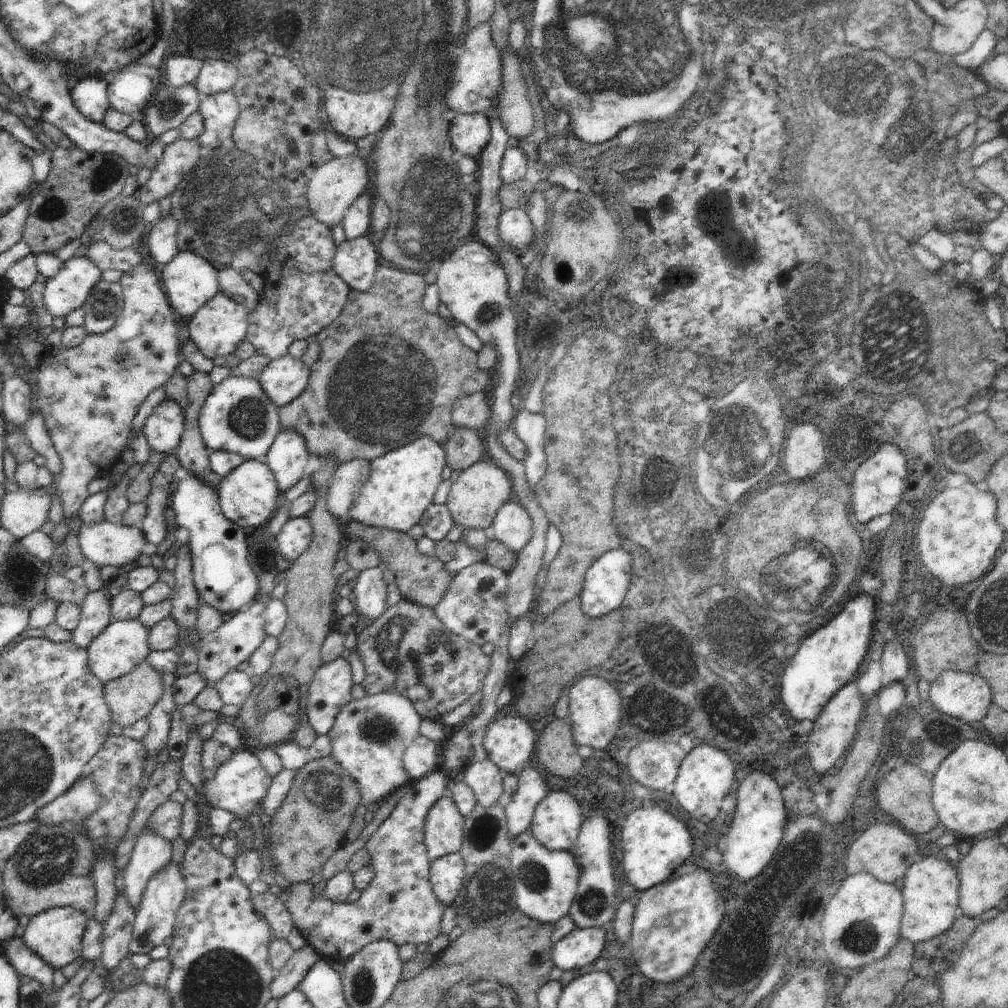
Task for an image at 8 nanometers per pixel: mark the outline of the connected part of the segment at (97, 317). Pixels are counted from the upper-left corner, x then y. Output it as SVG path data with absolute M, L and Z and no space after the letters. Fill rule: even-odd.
M100 280L84 302L86 312L85 330L89 334L100 334L110 330L120 318L123 293L119 282L108 283Z

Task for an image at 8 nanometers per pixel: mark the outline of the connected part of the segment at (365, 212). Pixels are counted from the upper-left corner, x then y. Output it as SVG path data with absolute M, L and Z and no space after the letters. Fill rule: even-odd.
M360 194L345 212L340 224L344 228L347 240L355 240L366 234L371 226L372 202L373 197L370 194Z

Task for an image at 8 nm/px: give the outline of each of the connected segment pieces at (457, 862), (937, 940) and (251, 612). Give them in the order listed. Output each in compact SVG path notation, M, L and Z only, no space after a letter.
M459 852L451 853L432 862L429 871L430 884L436 898L446 907L455 903L464 881L464 858Z
M963 915L958 917L952 927L943 934L932 938L931 940L916 943L914 948L914 964L912 969L916 972L918 977L935 979L944 972L944 970L950 970L952 964L956 964L956 960L960 958L962 954L962 948L964 948L966 942L970 939L970 936L976 930L979 921L970 916Z
M253 602L250 608L241 609L228 622L223 622L218 630L202 636L200 648L197 649L197 671L206 678L208 686L216 687L228 672L237 669L240 664L248 661L250 656L258 649L262 640L267 636L264 632L264 622L266 622L264 610L266 606L266 602Z

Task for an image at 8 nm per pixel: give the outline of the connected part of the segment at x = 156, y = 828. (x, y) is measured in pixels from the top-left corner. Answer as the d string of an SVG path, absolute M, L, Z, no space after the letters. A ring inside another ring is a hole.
M169 799L152 812L148 822L144 824L143 830L148 828L148 830L156 832L158 836L162 836L164 840L172 843L180 835L182 817L182 804Z

